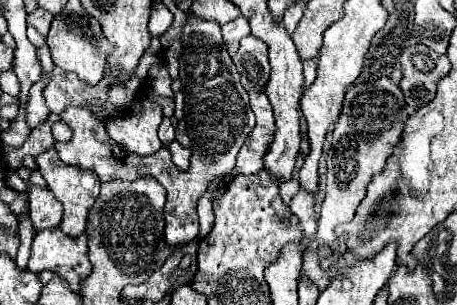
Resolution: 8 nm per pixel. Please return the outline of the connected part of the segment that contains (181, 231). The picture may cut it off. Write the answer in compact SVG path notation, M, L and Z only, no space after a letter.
M189 17L183 27L183 51L179 57L179 77L183 83L185 95L185 123L191 123L191 167L189 171L181 171L171 161L169 151L159 149L149 157L133 155L121 149L107 135L105 127L99 125L91 113L83 107L67 107L61 113L61 121L71 127L73 137L67 143L55 141L55 149L59 159L67 165L75 165L81 169L91 169L97 173L99 181L109 179L137 179L141 175L155 177L167 191L165 203L165 241L167 243L189 243L199 235L197 221L197 199L207 191L209 181L215 177L227 177L233 167L241 145L247 135L255 127L255 115L249 107L249 95L239 83L239 73L227 53L227 47L221 37L221 27L213 21L203 21L197 17Z

